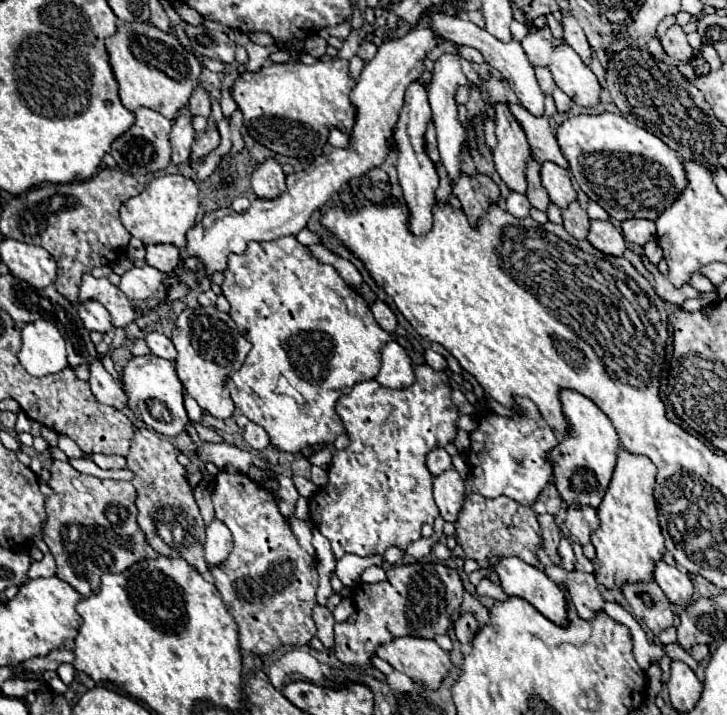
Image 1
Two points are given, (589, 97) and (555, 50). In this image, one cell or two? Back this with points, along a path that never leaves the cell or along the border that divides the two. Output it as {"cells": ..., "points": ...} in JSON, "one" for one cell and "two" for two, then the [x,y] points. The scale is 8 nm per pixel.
{"cells":"one","points":[[574,74]]}

